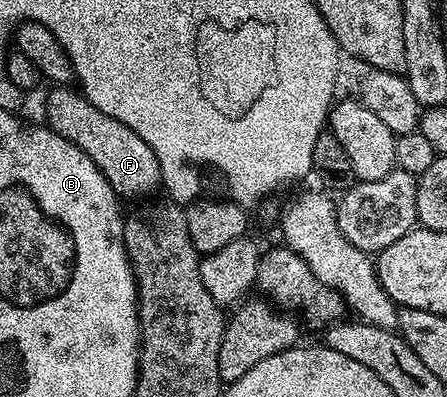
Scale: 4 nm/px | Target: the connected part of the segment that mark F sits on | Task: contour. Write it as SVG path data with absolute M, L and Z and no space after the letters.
M56 85L50 91L46 97L47 126L88 154L119 198L141 200L159 190L162 181L160 163L152 147L138 133L116 118L101 113L79 90L71 86Z

